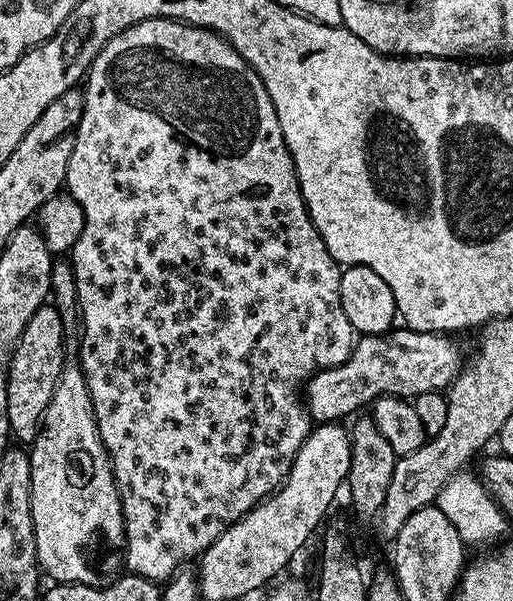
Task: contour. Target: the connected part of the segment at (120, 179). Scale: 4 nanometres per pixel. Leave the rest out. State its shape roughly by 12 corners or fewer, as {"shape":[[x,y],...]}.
{"shape":[[173,18],[64,189],[128,573],[289,477],[349,359],[263,80]]}

